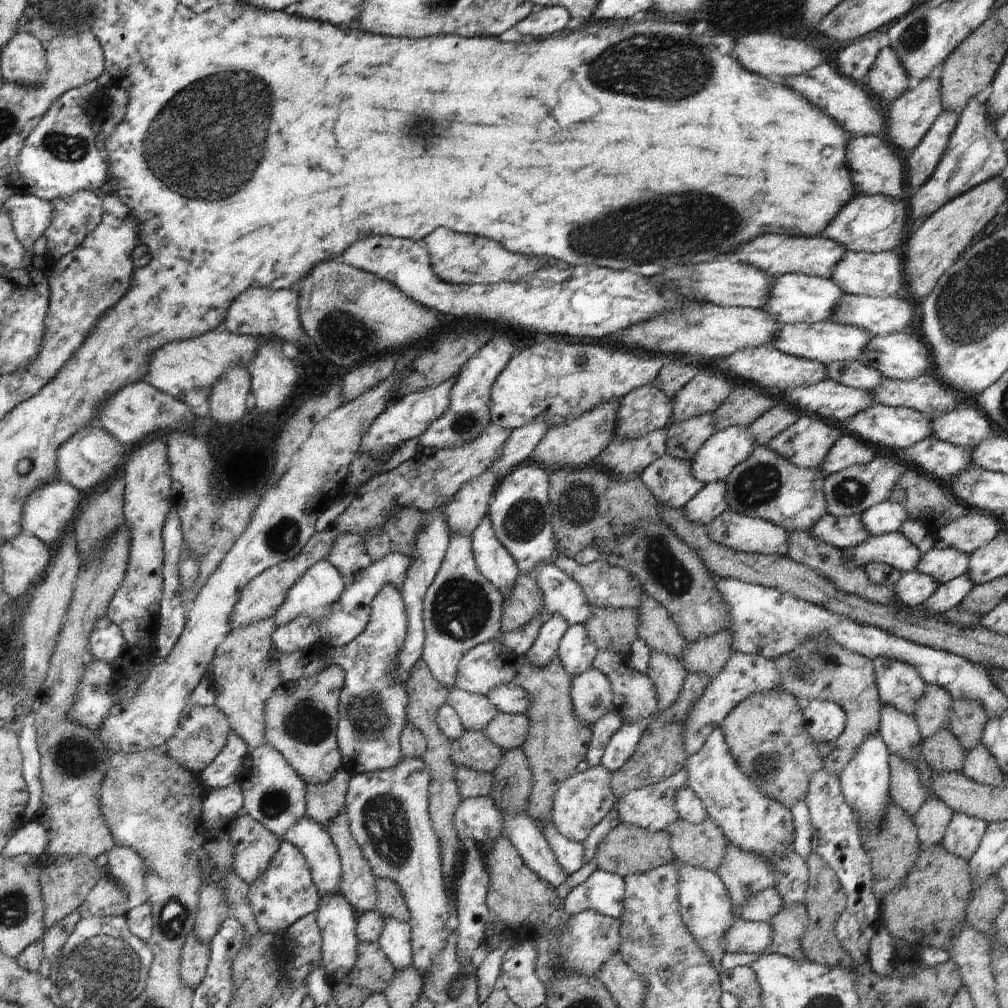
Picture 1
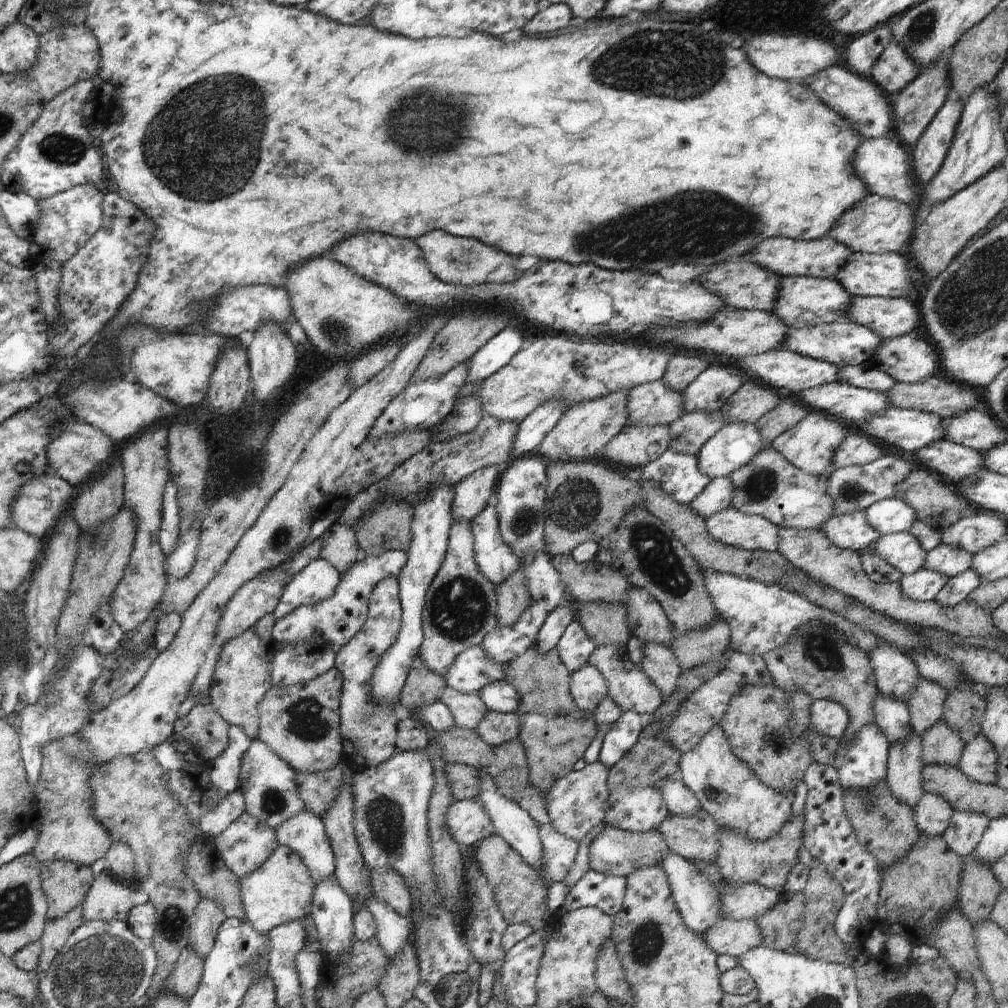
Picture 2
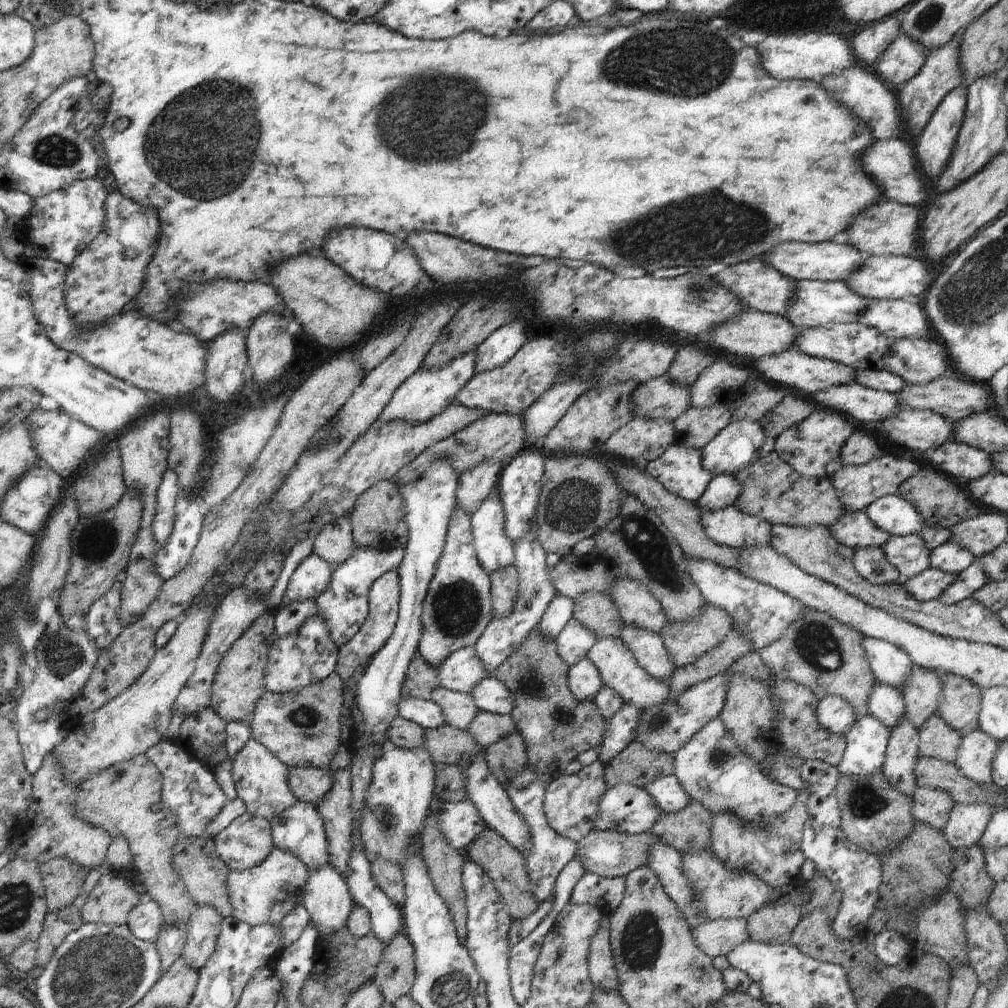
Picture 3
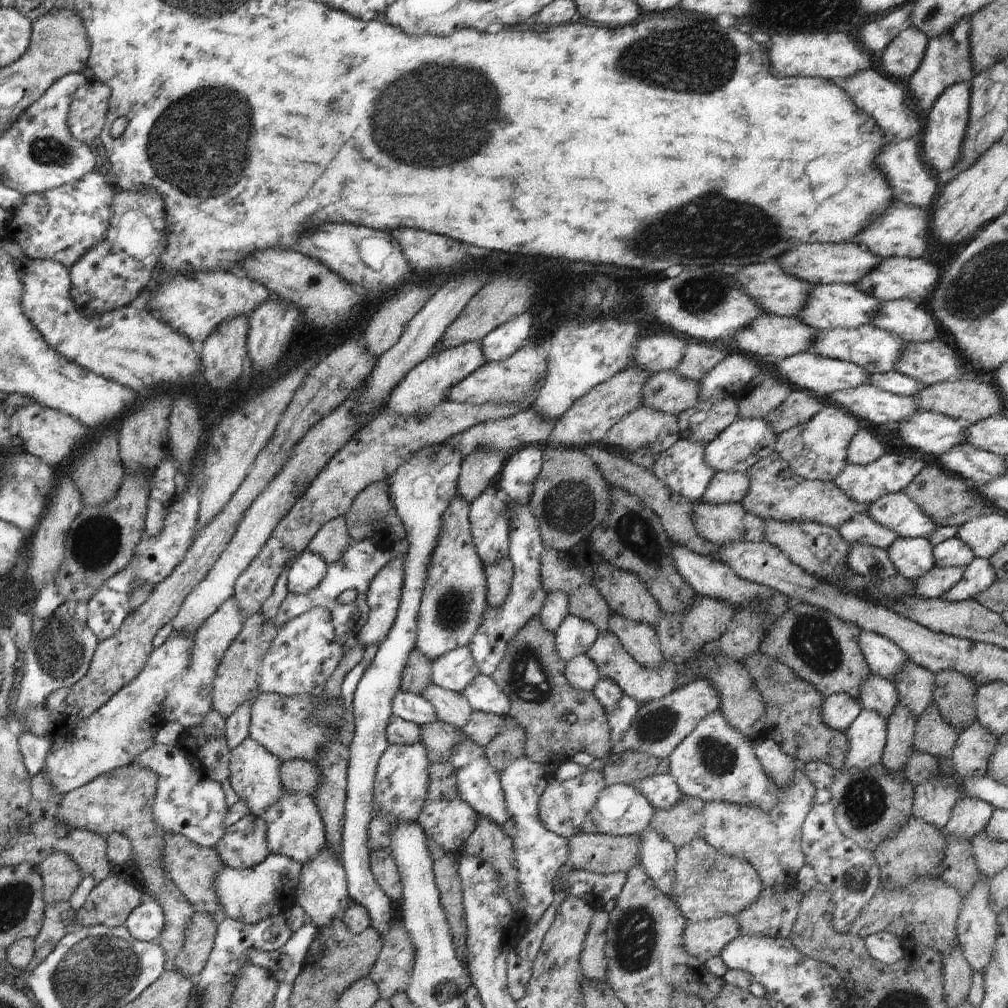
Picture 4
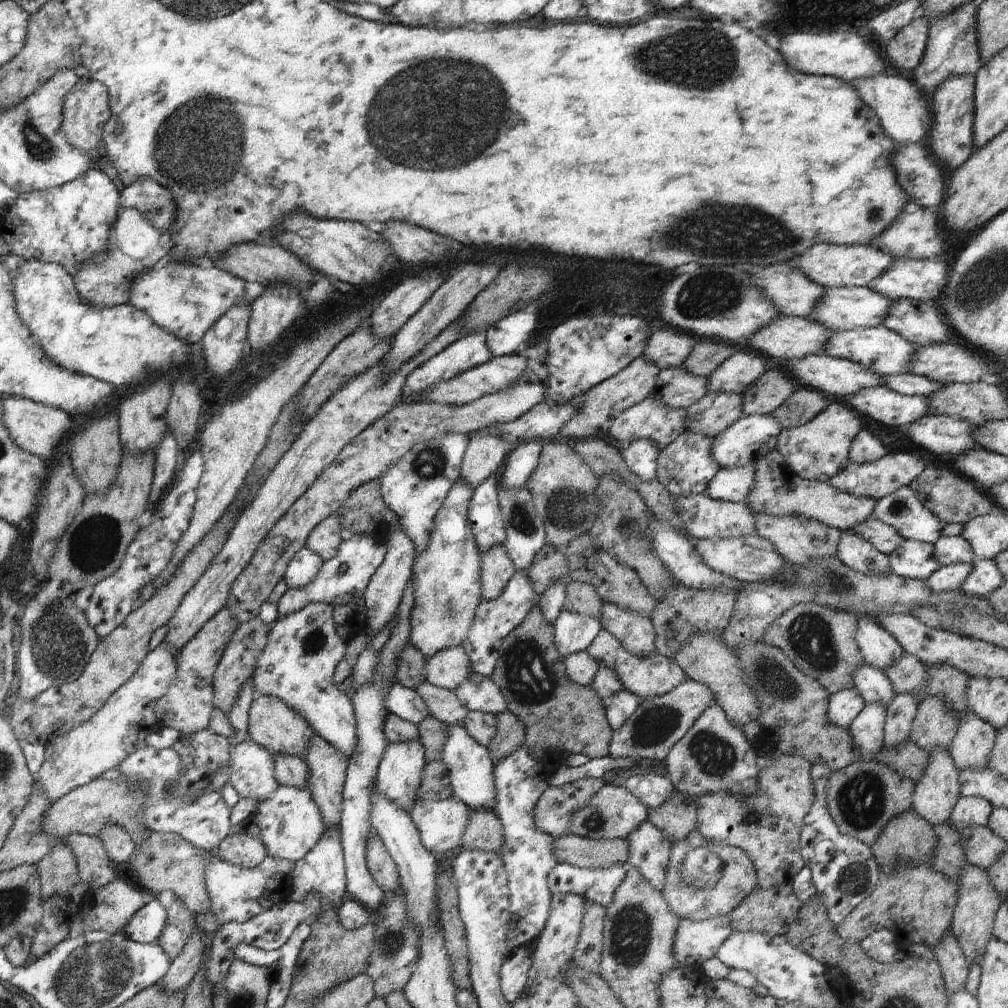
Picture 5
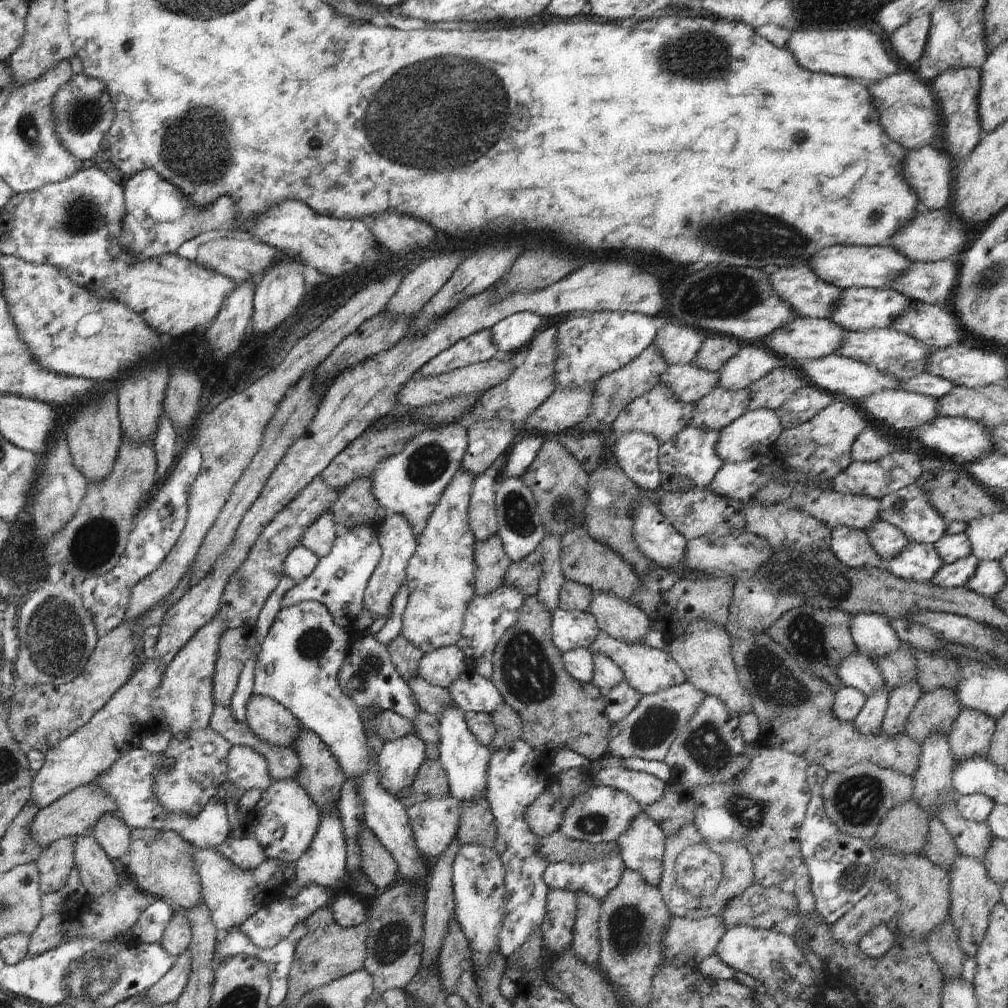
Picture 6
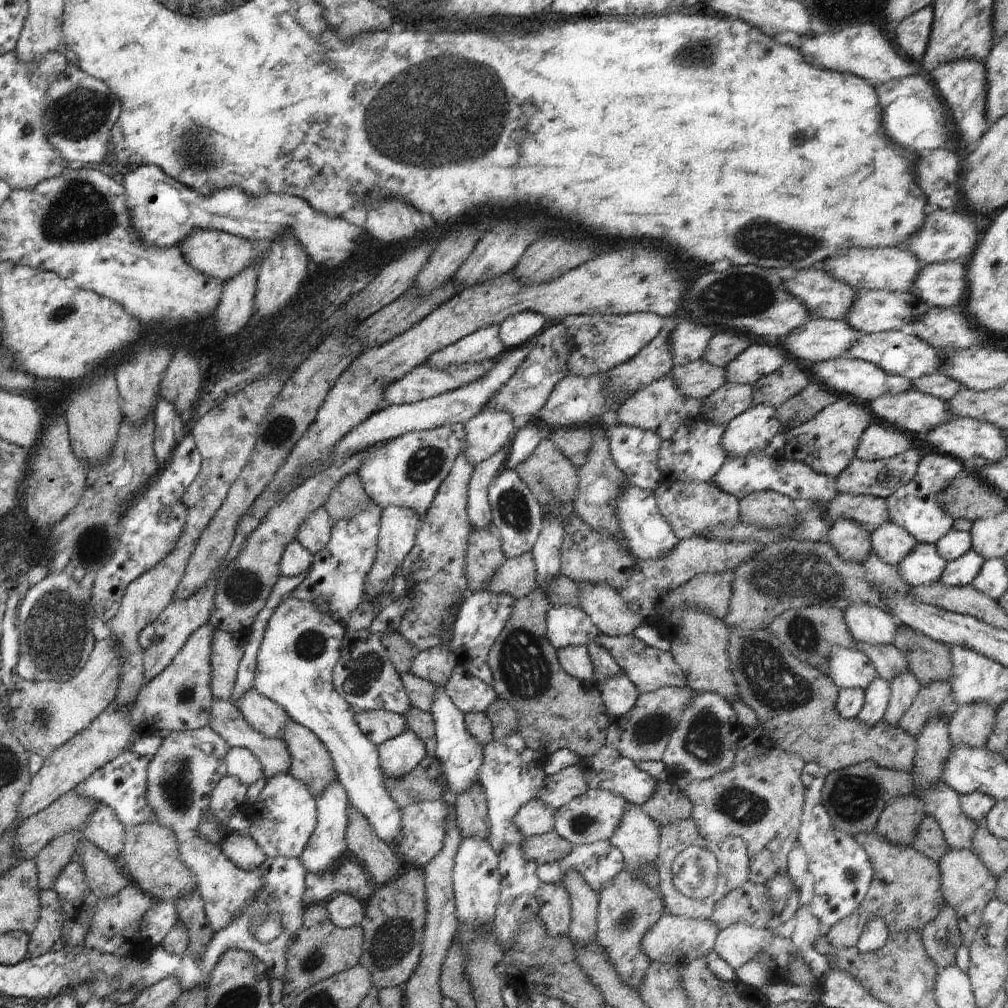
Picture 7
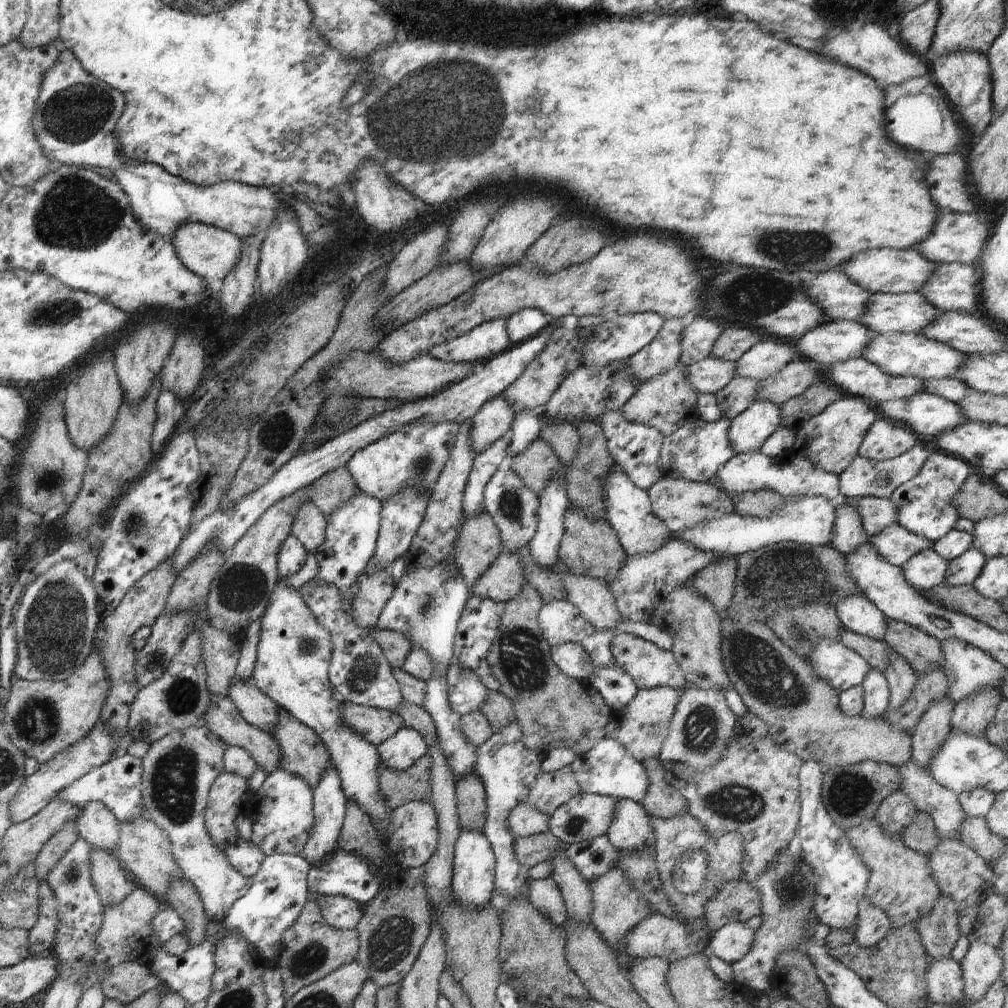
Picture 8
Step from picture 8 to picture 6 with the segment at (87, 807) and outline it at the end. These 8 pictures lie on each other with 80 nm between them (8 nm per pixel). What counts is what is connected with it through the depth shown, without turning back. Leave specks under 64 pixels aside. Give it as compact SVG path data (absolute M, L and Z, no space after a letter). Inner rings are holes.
M112 813L100 817L92 837L111 859L122 864L130 848L131 829L120 817Z

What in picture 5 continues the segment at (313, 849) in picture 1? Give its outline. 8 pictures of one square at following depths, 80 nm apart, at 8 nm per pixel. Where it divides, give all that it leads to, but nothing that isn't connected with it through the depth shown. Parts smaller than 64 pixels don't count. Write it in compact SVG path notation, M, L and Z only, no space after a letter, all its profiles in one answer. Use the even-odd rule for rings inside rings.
M279 785L276 792L257 804L250 822L256 828L267 854L290 862L298 862L316 846L325 831L320 809L306 789Z

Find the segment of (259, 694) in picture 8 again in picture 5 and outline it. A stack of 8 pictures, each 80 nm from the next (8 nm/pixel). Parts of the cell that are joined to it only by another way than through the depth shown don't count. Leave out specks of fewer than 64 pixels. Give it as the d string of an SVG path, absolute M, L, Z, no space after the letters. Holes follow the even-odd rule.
M257 695L249 710L249 738L264 747L272 755L288 755L291 757L306 756L315 730L297 710L289 707L283 700L275 696Z

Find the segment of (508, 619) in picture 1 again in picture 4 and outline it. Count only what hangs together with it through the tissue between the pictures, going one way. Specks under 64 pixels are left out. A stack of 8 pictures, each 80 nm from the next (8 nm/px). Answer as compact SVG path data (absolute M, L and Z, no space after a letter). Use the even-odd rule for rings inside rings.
M508 557L495 563L483 563L487 580L487 604L493 609L504 606L513 581L513 564Z

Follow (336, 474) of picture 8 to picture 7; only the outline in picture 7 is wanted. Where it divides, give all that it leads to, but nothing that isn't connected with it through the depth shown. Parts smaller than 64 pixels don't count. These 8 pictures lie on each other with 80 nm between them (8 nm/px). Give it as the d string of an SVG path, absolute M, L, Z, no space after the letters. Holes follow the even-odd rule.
M356 473L345 476L329 494L325 505L332 522L354 518L371 505L371 498L364 490L361 478Z

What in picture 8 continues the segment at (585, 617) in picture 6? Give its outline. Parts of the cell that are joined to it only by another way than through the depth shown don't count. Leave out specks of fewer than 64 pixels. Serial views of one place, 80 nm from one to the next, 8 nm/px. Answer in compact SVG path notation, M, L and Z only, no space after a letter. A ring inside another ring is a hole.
M566 600L544 602L540 612L538 612L537 620L538 628L540 628L542 636L546 638L546 642L550 647L566 642L580 643L582 638L588 638L595 632L595 629L580 615L578 608Z

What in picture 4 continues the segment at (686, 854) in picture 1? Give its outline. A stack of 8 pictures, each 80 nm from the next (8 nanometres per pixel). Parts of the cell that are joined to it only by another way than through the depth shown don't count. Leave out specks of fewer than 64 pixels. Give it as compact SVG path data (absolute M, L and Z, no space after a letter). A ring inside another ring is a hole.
M684 795L674 807L670 807L669 809L656 809L652 820L649 822L649 828L654 829L679 849L681 846L698 838L701 833L704 807L705 802L703 800Z

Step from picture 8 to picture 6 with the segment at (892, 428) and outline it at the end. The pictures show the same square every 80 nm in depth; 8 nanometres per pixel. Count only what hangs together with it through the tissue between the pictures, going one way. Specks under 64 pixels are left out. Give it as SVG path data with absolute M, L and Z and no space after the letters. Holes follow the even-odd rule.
M868 425L853 442L851 460L871 463L896 450L901 450L900 444L894 448L892 441L886 441L880 433Z

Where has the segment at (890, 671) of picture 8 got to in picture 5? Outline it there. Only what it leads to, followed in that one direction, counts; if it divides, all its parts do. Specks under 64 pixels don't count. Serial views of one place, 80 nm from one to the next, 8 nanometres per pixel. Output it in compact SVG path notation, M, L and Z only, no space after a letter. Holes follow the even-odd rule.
M908 693L895 694L885 710L884 749L893 749L909 740L917 711L917 697Z

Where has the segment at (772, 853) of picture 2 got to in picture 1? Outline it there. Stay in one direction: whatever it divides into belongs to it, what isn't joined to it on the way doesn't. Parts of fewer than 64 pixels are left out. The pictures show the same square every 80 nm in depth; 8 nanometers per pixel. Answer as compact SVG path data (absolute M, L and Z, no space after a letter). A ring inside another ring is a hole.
M729 841L726 844L724 860L716 870L722 880L730 901L732 902L733 919L740 919L740 910L746 900L762 890L774 887L780 872L764 856L754 856L744 852Z

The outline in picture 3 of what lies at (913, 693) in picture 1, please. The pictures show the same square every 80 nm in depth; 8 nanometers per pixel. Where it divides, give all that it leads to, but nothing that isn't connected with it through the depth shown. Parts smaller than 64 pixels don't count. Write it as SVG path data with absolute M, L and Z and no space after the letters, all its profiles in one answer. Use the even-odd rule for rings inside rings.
M863 636L861 643L869 662L870 672L874 673L876 681L902 689L915 665L910 655L890 642L874 637Z

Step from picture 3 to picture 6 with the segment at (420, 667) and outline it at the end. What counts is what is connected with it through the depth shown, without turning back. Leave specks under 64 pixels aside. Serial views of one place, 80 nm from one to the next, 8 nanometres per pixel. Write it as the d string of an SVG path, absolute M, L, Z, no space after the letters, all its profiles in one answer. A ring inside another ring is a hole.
M402 634L398 635L388 646L391 661L396 667L398 676L408 682L418 676L418 667L423 653Z

